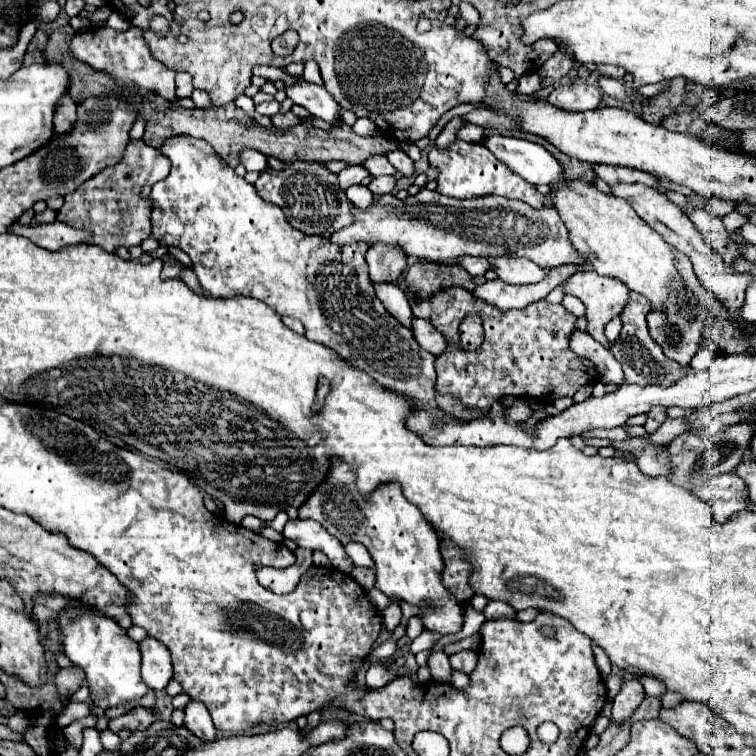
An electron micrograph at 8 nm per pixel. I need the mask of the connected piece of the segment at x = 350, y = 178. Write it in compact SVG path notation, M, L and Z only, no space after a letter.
M347 165L347 167L337 175L337 179L339 179L339 187L349 189L351 185L361 183L367 175L369 175L369 173L367 173L365 167L361 167L361 165Z

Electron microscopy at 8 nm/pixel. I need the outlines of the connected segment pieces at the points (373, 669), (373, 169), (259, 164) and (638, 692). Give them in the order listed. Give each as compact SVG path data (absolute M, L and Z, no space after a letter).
M371 665L367 669L367 675L365 675L365 687L367 689L381 689L389 681L393 681L393 679L395 679L395 675L391 675L387 667L383 667L383 665Z
M371 155L371 157L367 157L367 161L363 161L363 165L369 167L369 173L373 177L377 177L377 175L395 175L395 169L387 163L387 159L383 155Z
M245 149L241 153L241 165L247 169L247 171L263 171L267 167L267 161L265 161L265 155L261 155L259 151L255 149Z
M625 679L621 691L613 699L611 721L615 721L615 723L627 721L643 699L645 699L645 691L643 691L641 681L639 679Z

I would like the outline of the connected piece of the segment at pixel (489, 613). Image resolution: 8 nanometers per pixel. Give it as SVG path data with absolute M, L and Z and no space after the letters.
M489 601L487 607L483 609L485 619L513 619L515 617L515 609L507 603L499 603L499 601Z

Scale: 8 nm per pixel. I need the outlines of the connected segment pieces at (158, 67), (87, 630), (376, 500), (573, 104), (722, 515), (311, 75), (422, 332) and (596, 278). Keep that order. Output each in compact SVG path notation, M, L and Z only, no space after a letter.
M91 27L87 31L81 31L71 39L71 55L81 63L87 63L95 71L113 77L115 83L125 89L147 89L161 95L163 99L175 99L175 71L163 67L163 63L151 57L151 49L147 47L139 27L129 27L127 31L117 31L111 27Z
M61 611L61 633L63 633L63 649L65 655L73 661L73 665L85 671L85 679L91 691L93 705L107 711L109 707L119 707L129 701L139 701L147 695L149 687L141 681L141 653L139 645L125 635L113 619L85 611L71 621L71 611Z
M335 463L327 481L307 499L297 517L315 519L343 545L349 541L363 543L375 561L375 587L389 597L419 607L421 613L417 617L421 619L425 631L445 635L461 629L463 609L445 589L441 579L443 559L439 551L439 535L433 531L423 513L403 497L399 485L389 483L373 491L371 497L363 497L355 489L355 477L349 467Z
M573 81L571 85L561 85L551 91L547 103L563 111L589 111L597 109L601 103L601 91L589 83Z
M735 473L711 477L707 483L703 483L703 487L697 487L695 493L705 503L709 503L711 513L715 515L715 519L719 523L723 523L725 519L729 519L731 515L735 515L741 509L753 507L747 499L747 495L749 495L747 485Z
M307 61L307 63L305 63L303 79L305 79L307 83L317 83L317 85L323 85L323 81L321 81L321 73L319 73L319 67L317 67L313 61Z
M413 319L413 335L415 335L417 343L433 355L441 355L447 349L445 337L433 325L429 325L429 321L425 321L425 319Z
M577 271L565 283L565 293L575 295L587 307L589 335L605 347L611 343L603 335L603 327L609 319L621 313L629 299L629 287L615 277L597 275L597 271Z

